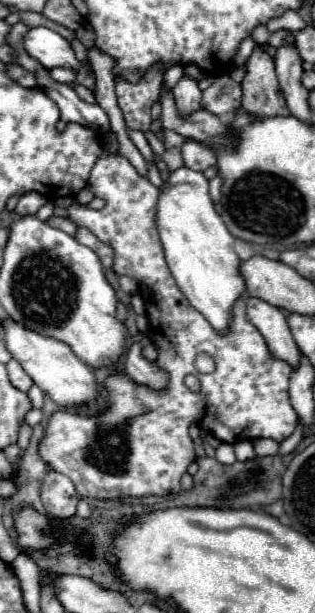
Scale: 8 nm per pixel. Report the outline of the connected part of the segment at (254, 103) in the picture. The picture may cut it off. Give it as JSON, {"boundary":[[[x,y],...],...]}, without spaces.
{"boundary":[[[255,47],[245,67],[247,73],[241,83],[243,87],[241,109],[259,119],[291,115],[285,97],[281,95],[277,75],[275,75],[275,63],[269,57],[269,53]]]}

